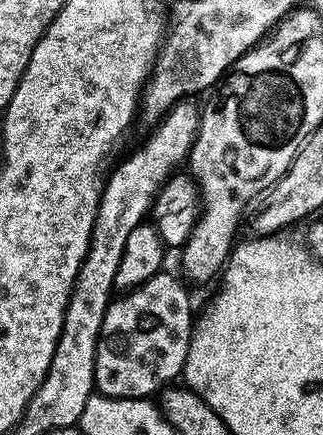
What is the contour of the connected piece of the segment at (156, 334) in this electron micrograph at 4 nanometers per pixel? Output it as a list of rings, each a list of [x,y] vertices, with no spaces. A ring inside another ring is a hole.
[[[168,272],[112,299],[97,341],[94,387],[107,398],[152,397],[184,371],[192,327],[189,294]]]

